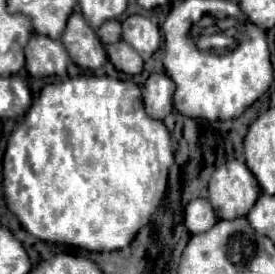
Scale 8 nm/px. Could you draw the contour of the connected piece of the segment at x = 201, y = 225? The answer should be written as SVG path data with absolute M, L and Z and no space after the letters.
M193 199L185 207L185 227L191 233L203 233L209 231L217 223L217 215L213 207L209 207L207 199Z

